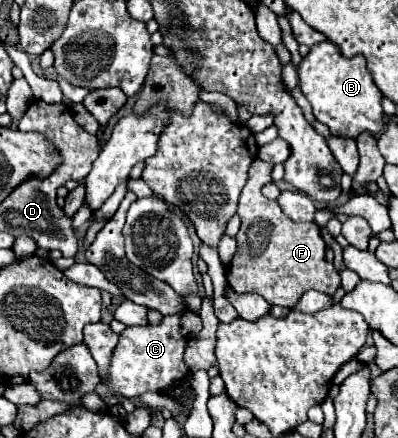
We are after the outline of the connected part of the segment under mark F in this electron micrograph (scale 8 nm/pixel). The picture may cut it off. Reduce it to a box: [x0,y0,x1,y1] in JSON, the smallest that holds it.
[226,160,340,308]

